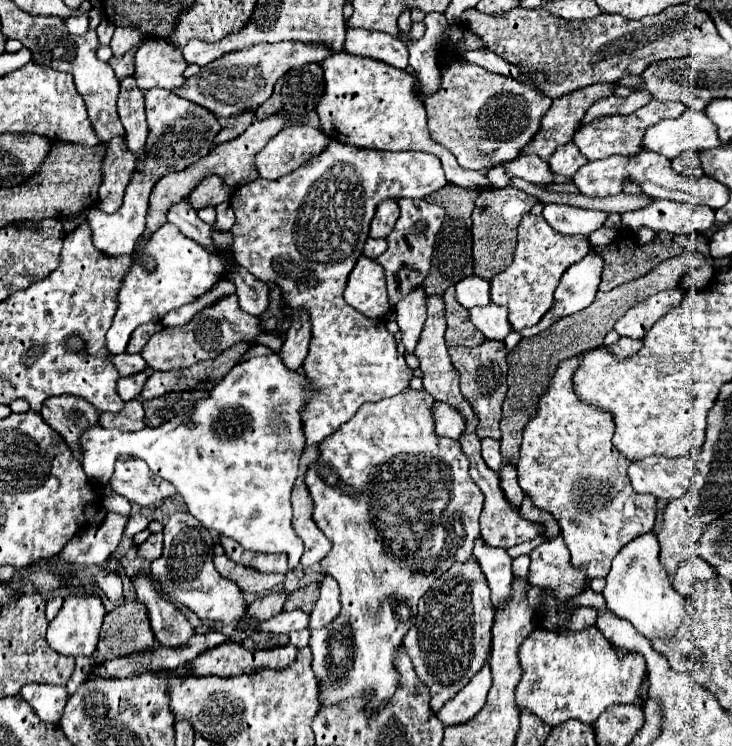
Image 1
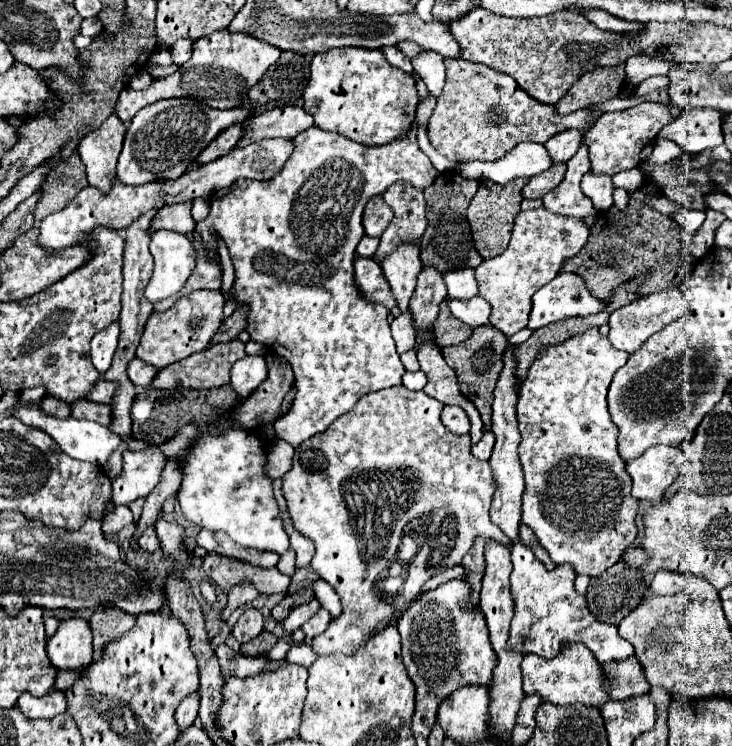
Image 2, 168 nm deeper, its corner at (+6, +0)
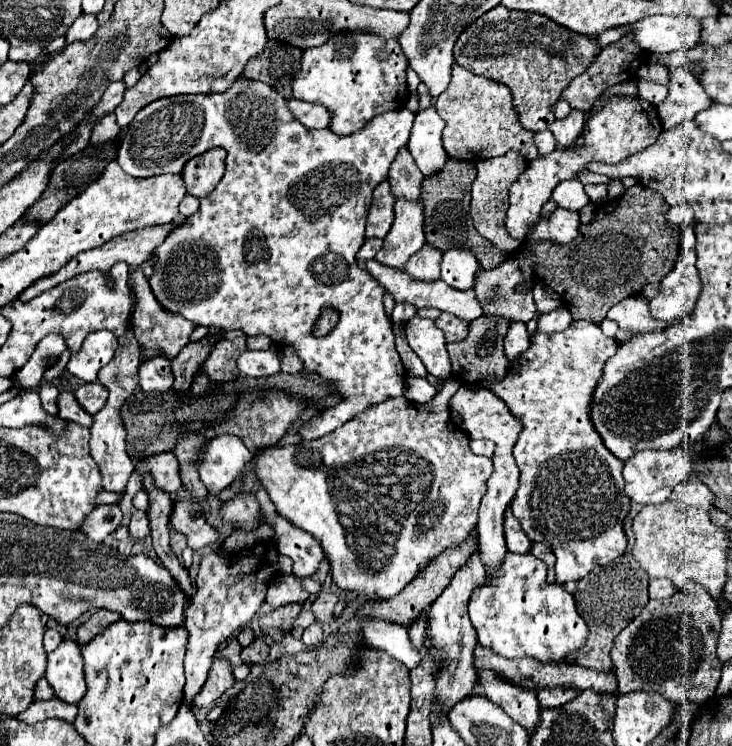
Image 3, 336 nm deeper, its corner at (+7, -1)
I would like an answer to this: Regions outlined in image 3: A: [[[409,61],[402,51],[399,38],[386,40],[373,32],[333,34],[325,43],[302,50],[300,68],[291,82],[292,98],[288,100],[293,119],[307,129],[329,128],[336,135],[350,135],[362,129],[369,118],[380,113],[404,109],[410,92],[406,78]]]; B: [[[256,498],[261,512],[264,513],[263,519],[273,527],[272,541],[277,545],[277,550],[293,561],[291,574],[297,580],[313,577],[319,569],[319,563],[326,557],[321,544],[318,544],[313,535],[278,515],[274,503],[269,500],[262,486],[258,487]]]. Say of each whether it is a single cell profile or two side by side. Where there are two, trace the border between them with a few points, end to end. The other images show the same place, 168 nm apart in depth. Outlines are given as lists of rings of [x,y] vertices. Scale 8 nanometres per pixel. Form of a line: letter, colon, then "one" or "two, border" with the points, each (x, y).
A: two, border (292, 98), (324, 104), (331, 113), (329, 127)
B: one

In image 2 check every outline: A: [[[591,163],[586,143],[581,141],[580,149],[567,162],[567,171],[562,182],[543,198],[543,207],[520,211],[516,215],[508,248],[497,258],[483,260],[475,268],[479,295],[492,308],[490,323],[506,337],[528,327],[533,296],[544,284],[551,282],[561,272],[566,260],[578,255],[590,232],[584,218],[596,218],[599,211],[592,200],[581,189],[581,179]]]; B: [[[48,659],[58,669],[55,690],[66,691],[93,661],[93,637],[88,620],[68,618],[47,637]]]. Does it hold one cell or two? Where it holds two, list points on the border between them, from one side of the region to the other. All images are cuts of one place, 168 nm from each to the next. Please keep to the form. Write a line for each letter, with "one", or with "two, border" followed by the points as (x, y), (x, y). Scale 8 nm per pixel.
A: two, border (542, 207), (555, 214), (568, 215), (581, 220)
B: two, border (85, 668), (60, 669), (58, 671)

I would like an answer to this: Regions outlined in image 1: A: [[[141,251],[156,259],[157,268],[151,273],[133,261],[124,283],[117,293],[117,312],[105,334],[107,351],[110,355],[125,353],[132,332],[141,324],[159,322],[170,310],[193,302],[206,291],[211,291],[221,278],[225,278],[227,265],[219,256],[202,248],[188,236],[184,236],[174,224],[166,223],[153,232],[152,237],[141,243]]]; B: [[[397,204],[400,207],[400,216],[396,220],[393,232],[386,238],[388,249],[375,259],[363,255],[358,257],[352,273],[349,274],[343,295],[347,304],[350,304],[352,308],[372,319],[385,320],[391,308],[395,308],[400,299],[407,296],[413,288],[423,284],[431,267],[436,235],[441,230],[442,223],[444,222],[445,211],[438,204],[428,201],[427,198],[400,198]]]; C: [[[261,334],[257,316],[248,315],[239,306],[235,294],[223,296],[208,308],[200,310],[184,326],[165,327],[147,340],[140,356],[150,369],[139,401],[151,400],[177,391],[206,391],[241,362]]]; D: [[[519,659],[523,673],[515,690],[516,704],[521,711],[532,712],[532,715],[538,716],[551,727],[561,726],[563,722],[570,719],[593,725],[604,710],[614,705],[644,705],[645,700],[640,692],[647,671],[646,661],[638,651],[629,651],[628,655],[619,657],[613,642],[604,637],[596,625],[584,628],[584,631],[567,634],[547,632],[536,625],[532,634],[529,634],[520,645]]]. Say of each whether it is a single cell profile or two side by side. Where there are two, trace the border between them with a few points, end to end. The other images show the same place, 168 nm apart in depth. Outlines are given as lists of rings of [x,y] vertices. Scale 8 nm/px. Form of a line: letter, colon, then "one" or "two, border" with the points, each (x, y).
A: one
B: two, border (375, 259), (383, 269), (388, 300), (394, 307)
C: two, border (251, 344), (234, 343), (218, 355), (202, 359), (188, 367), (150, 370)
D: one

